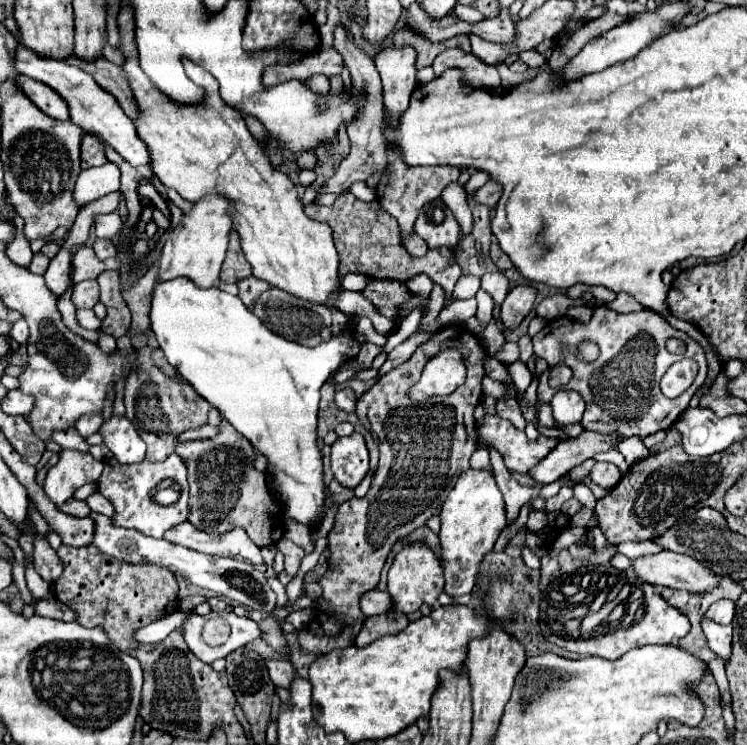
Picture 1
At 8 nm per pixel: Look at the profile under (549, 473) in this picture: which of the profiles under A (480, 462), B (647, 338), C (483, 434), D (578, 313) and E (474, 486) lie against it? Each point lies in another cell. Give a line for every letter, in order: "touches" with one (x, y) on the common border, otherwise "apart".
A: apart
B: touches (602, 434)
C: touches (541, 458)
D: apart
E: apart

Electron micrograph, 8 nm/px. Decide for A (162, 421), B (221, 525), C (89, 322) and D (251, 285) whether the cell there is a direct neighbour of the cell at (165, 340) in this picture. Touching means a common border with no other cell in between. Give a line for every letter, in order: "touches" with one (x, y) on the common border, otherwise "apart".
A: touches (194, 390)
B: touches (240, 433)
C: apart
D: touches (243, 304)

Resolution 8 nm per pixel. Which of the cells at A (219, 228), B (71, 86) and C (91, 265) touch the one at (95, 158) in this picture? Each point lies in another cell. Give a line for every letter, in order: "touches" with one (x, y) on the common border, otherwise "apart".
A: apart
B: touches (95, 136)
C: apart

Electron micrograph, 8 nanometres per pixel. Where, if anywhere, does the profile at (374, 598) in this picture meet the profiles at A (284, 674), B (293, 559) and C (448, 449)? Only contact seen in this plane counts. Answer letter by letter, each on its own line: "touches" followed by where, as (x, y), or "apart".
A: apart
B: apart
C: touches (361, 598)

